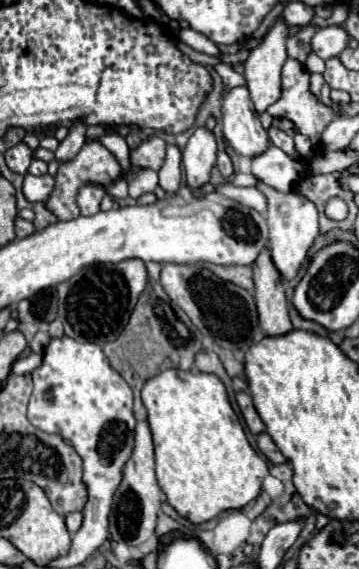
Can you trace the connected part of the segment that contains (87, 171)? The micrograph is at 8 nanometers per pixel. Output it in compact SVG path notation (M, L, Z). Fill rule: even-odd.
M86 142L80 152L74 156L74 160L60 162L58 174L56 174L56 184L50 194L50 198L44 202L44 206L58 218L58 220L72 220L80 216L78 204L76 204L76 194L82 186L86 184L98 184L98 186L108 186L116 180L122 178L122 168L112 152L108 152L100 142Z

